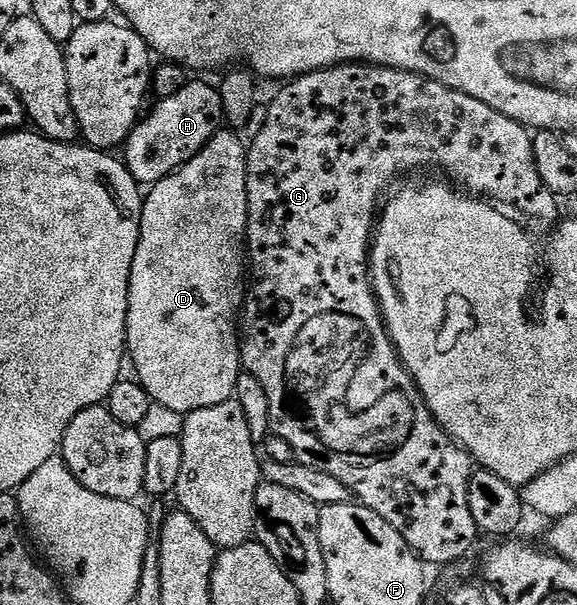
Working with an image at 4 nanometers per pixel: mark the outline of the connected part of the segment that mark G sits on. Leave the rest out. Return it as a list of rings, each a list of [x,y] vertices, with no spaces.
[[[339,64],[329,66],[326,70],[313,70],[310,74],[302,74],[287,81],[283,86],[286,87],[275,96],[274,103],[271,104],[270,111],[267,112],[266,119],[263,120],[262,127],[254,138],[254,143],[252,141],[249,143],[246,152],[248,293],[240,311],[242,365],[245,373],[256,376],[256,380],[264,384],[264,392],[268,392],[273,433],[279,438],[288,440],[288,444],[292,444],[297,461],[312,468],[320,468],[320,472],[328,472],[328,476],[336,476],[336,480],[340,480],[340,484],[349,488],[351,495],[361,505],[392,524],[423,563],[432,566],[454,562],[469,552],[476,536],[479,537],[480,534],[471,509],[468,508],[467,498],[468,484],[476,469],[476,463],[470,457],[470,453],[463,450],[438,425],[426,406],[418,385],[414,383],[413,376],[406,371],[406,367],[398,358],[396,348],[386,332],[386,322],[382,318],[382,310],[378,307],[378,299],[374,296],[368,269],[372,235],[376,229],[376,215],[383,201],[382,193],[393,184],[397,174],[406,174],[409,170],[420,169],[421,166],[439,166],[447,174],[445,177],[463,191],[481,196],[494,204],[507,202],[508,205],[515,206],[520,213],[527,214],[538,222],[553,223],[559,217],[557,216],[559,199],[555,198],[552,192],[548,192],[548,188],[544,188],[544,180],[540,180],[540,172],[536,172],[536,156],[532,156],[534,140],[527,127],[504,116],[504,112],[496,112],[496,108],[488,108],[484,100],[472,100],[472,96],[448,88],[439,82],[433,82],[422,74],[394,70],[390,66]]]

